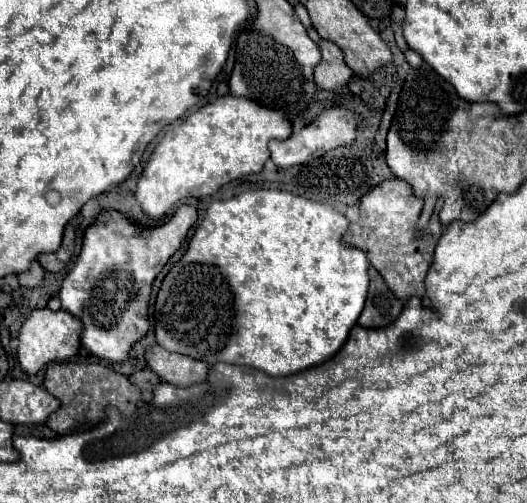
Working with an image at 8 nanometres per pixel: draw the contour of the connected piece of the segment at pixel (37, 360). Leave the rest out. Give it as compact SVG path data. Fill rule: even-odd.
M49 307L33 311L31 317L23 323L21 333L19 333L17 357L19 357L19 363L21 363L23 371L29 373L29 375L35 375L41 367L45 367L49 363L65 361L65 359L71 359L73 355L77 355L81 331L83 331L81 319L73 317L67 311L61 311L61 309L59 311L51 311Z

